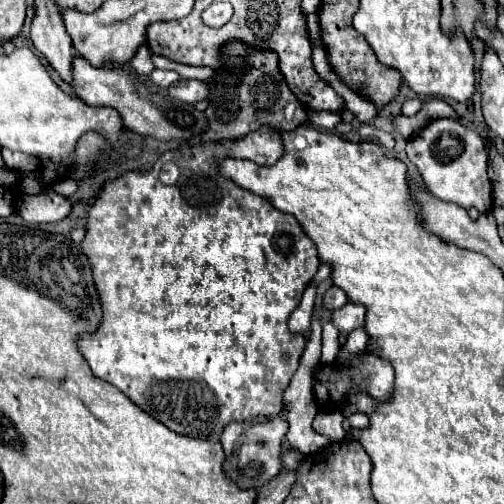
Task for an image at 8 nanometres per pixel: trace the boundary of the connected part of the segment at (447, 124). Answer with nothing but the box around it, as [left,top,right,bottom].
[407,118,491,212]

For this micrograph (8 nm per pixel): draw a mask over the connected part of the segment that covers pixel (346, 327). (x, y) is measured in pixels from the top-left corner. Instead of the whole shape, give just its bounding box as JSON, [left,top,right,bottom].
[331,302,365,336]

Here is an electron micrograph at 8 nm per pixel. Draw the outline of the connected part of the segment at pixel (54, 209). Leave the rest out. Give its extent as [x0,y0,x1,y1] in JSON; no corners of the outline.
[17,192,71,222]

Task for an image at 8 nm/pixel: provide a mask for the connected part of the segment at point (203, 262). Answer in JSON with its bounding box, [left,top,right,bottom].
[77,126,319,438]

